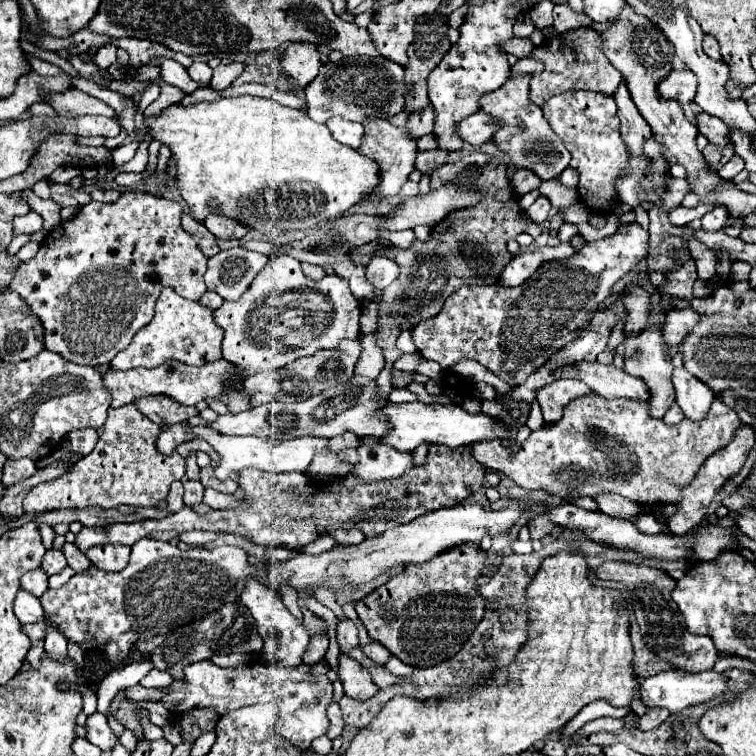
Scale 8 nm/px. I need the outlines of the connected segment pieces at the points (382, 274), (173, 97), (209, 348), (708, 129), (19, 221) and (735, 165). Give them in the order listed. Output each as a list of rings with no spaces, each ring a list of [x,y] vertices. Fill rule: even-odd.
[[[373,257],[365,269],[365,277],[375,289],[383,291],[397,279],[397,265],[385,257]]]
[[[161,83],[161,95],[143,111],[143,115],[145,117],[160,115],[165,107],[169,107],[169,105],[173,105],[173,103],[179,103],[179,101],[183,101],[185,97],[187,97],[185,91],[169,85],[169,83]]]
[[[163,289],[155,303],[155,317],[145,325],[133,339],[133,343],[121,351],[109,367],[113,369],[133,369],[133,367],[159,367],[167,361],[181,361],[187,365],[201,367],[209,361],[221,359],[223,331],[215,325],[213,313],[205,311],[197,301],[187,301],[173,289]]]
[[[699,113],[697,115],[697,129],[699,133],[703,133],[711,143],[725,147],[729,143],[729,129],[725,127],[725,123],[721,123],[721,119],[709,115],[709,113]]]
[[[35,211],[27,213],[25,217],[17,217],[15,219],[15,231],[13,233],[15,235],[23,235],[23,233],[19,233],[19,229],[25,231],[25,235],[31,235],[35,231],[41,231],[43,229],[43,217],[39,213],[35,213]]]
[[[735,155],[733,159],[729,159],[729,161],[723,165],[723,177],[725,177],[727,181],[731,181],[739,171],[743,171],[743,167],[745,167],[743,159],[741,159],[739,155]]]

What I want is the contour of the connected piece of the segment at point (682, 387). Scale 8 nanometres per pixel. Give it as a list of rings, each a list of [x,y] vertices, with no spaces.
[[[673,371],[673,385],[677,391],[677,405],[683,415],[693,423],[705,419],[715,393],[697,377],[689,375],[689,371]]]

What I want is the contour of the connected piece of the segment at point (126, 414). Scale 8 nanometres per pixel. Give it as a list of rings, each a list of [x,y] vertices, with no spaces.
[[[135,406],[109,408],[107,423],[101,427],[95,449],[81,457],[61,477],[39,483],[23,499],[25,513],[45,513],[55,509],[83,509],[101,507],[113,509],[119,505],[153,507],[165,499],[173,481],[185,475],[185,457],[179,453],[161,455],[155,449],[155,441],[161,435],[161,427],[145,419]]]

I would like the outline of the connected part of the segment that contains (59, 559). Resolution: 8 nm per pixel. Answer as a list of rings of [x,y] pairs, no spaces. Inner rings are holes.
[[[49,549],[43,557],[43,563],[41,563],[41,569],[47,573],[47,575],[53,575],[53,573],[59,573],[61,569],[67,567],[67,561],[65,561],[65,555],[57,549]]]

